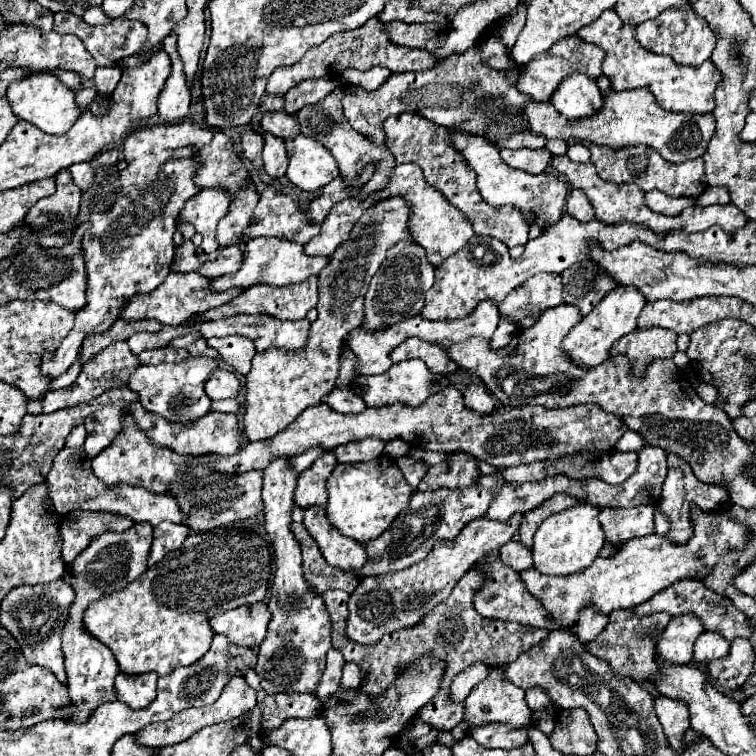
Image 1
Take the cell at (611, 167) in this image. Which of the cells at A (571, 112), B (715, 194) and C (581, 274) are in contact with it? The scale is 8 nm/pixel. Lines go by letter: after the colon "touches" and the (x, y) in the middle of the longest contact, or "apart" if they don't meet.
A: apart
B: touches (702, 192)
C: apart

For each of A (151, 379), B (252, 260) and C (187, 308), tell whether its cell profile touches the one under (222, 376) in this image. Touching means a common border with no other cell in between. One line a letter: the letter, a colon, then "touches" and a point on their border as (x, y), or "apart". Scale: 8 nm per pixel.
A: touches (205, 383)
B: apart
C: apart

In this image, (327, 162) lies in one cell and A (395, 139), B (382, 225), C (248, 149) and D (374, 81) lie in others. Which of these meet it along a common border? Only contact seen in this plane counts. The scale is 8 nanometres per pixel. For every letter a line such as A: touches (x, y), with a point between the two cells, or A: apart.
A: apart
B: apart
C: apart
D: apart

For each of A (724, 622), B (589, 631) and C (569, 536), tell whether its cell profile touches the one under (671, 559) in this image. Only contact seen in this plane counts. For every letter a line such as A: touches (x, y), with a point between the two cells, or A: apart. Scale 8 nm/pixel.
A: touches (666, 588)
B: touches (585, 608)
C: touches (564, 575)

